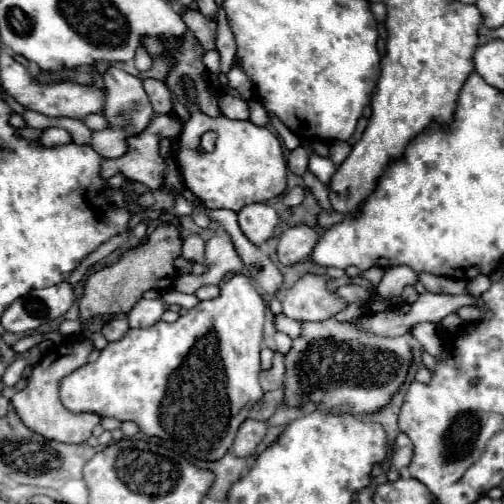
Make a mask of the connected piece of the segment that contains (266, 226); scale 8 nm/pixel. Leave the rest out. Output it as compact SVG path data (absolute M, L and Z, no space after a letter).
M257 202L249 204L239 212L239 226L255 246L261 246L269 238L273 238L275 228L279 226L279 216L273 210L273 206Z

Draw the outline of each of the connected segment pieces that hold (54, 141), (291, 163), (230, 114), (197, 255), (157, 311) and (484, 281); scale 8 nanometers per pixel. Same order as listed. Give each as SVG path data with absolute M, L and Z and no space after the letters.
M47 128L47 130L43 130L43 134L41 134L41 138L37 140L37 144L51 148L51 146L67 144L69 140L71 140L71 136L69 136L69 132L65 132L63 128Z
M297 146L295 150L289 152L287 158L287 166L291 172L295 174L303 174L307 170L307 160L309 160L309 152L305 150L305 146Z
M233 94L219 96L219 108L227 118L235 118L235 120L247 120L249 118L249 104L241 96L233 96Z
M187 234L183 240L183 258L191 262L205 260L205 240L199 234Z
M141 298L131 308L131 312L127 314L127 320L129 320L131 328L147 328L147 326L155 324L157 320L161 320L163 312L165 310L163 310L163 304L159 300L145 300L145 298Z
M475 276L471 282L469 282L469 292L471 294L475 294L475 296L479 296L479 294L483 294L487 288L491 286L491 280L489 280L489 276Z

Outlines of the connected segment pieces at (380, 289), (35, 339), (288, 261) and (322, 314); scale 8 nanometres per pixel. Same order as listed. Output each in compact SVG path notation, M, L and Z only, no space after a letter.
M391 266L385 270L385 276L377 286L377 294L381 298L391 300L395 296L401 296L401 290L409 284L415 284L415 282L417 282L415 270L411 270L409 266Z
M31 334L31 336L25 336L25 338L21 338L21 340L13 346L13 350L15 350L15 352L25 352L25 350L37 346L37 344L41 342L41 338L43 338L43 334Z
M293 226L285 228L277 236L277 256L283 266L295 266L309 258L319 234L309 226Z
M327 274L301 276L283 296L283 314L293 320L327 320L343 312L349 304L337 296L335 288L329 288L333 278Z

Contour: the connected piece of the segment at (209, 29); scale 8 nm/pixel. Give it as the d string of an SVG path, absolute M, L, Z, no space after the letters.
M185 10L181 16L183 16L183 22L187 24L187 28L199 38L203 48L213 50L215 38L217 38L217 18L209 18L209 16L201 14L199 10Z

